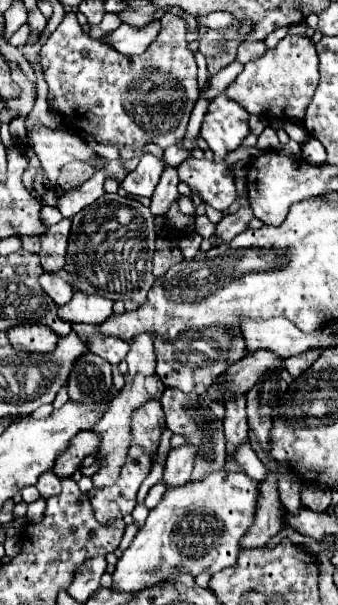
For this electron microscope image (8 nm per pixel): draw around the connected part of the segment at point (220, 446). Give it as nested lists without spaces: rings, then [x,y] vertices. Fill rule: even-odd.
[[[165,388],[161,396],[161,404],[165,410],[167,418],[167,428],[173,434],[185,434],[187,442],[197,446],[197,456],[195,456],[195,470],[191,478],[203,478],[205,474],[221,468],[225,464],[227,452],[225,452],[225,436],[223,436],[223,422],[211,412],[207,402],[201,396],[195,394],[185,394],[177,388]]]

